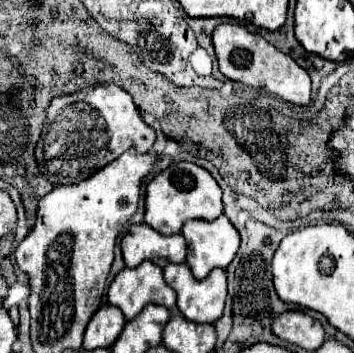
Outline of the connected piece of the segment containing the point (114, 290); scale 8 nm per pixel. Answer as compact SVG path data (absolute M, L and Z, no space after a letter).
M149 260L135 268L123 268L111 282L107 298L121 308L127 320L133 320L147 304L175 308L175 292L163 280L163 268Z

